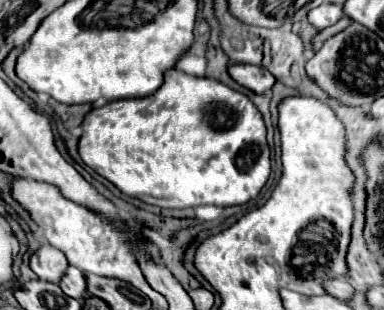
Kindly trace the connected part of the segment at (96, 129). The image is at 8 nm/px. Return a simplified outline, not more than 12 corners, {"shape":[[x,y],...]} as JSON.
{"shape":[[177,68],[93,108],[81,160],[151,206],[245,204],[255,104]]}

